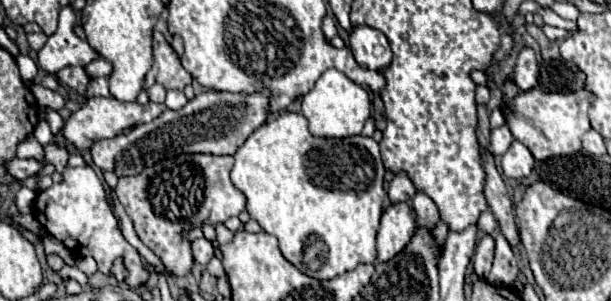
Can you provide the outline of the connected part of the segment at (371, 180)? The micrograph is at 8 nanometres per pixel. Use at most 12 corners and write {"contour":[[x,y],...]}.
{"contour":[[302,114],[234,154],[248,214],[302,274],[374,264],[374,138]]}

